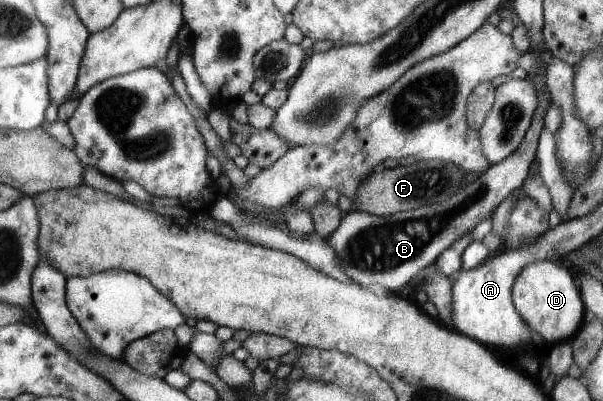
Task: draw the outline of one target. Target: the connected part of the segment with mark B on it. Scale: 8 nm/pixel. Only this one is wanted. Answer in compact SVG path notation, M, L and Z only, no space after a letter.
M528 79L538 90L538 106L532 125L522 137L521 144L500 162L489 165L473 182L462 187L452 197L437 205L420 206L379 217L362 211L348 211L339 225L326 237L325 244L333 250L337 266L361 287L390 293L403 293L418 271L428 267L453 240L472 230L512 189L518 189L535 158L536 140L543 126L543 104L548 100L539 90L537 79Z

